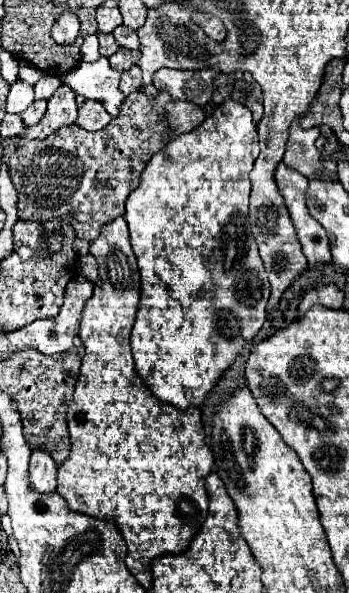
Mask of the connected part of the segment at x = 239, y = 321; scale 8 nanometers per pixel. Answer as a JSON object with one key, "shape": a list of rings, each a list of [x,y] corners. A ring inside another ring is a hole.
{"shape":[[[228,98],[198,128],[194,128],[188,134],[182,134],[182,136],[174,138],[164,150],[156,152],[152,156],[152,160],[148,162],[144,174],[142,174],[140,186],[126,200],[126,216],[124,218],[126,218],[128,228],[130,228],[130,242],[132,242],[132,250],[134,250],[136,258],[138,258],[138,270],[140,270],[140,278],[142,278],[142,294],[140,294],[138,314],[136,314],[136,322],[134,322],[132,336],[130,336],[134,366],[136,366],[138,376],[154,392],[154,396],[158,396],[166,404],[172,404],[174,408],[186,410],[188,406],[194,406],[194,408],[200,406],[204,402],[204,398],[208,396],[208,392],[222,378],[222,374],[236,360],[236,356],[240,354],[240,350],[248,342],[252,342],[252,338],[258,334],[258,330],[262,328],[262,324],[266,320],[264,310],[266,310],[266,302],[268,302],[268,296],[270,296],[268,272],[264,270],[264,264],[260,260],[256,242],[254,242],[254,238],[250,234],[250,228],[248,228],[250,170],[252,170],[252,166],[254,166],[254,162],[258,158],[258,152],[260,152],[258,132],[256,132],[256,124],[252,120],[252,112],[244,104]]]}

